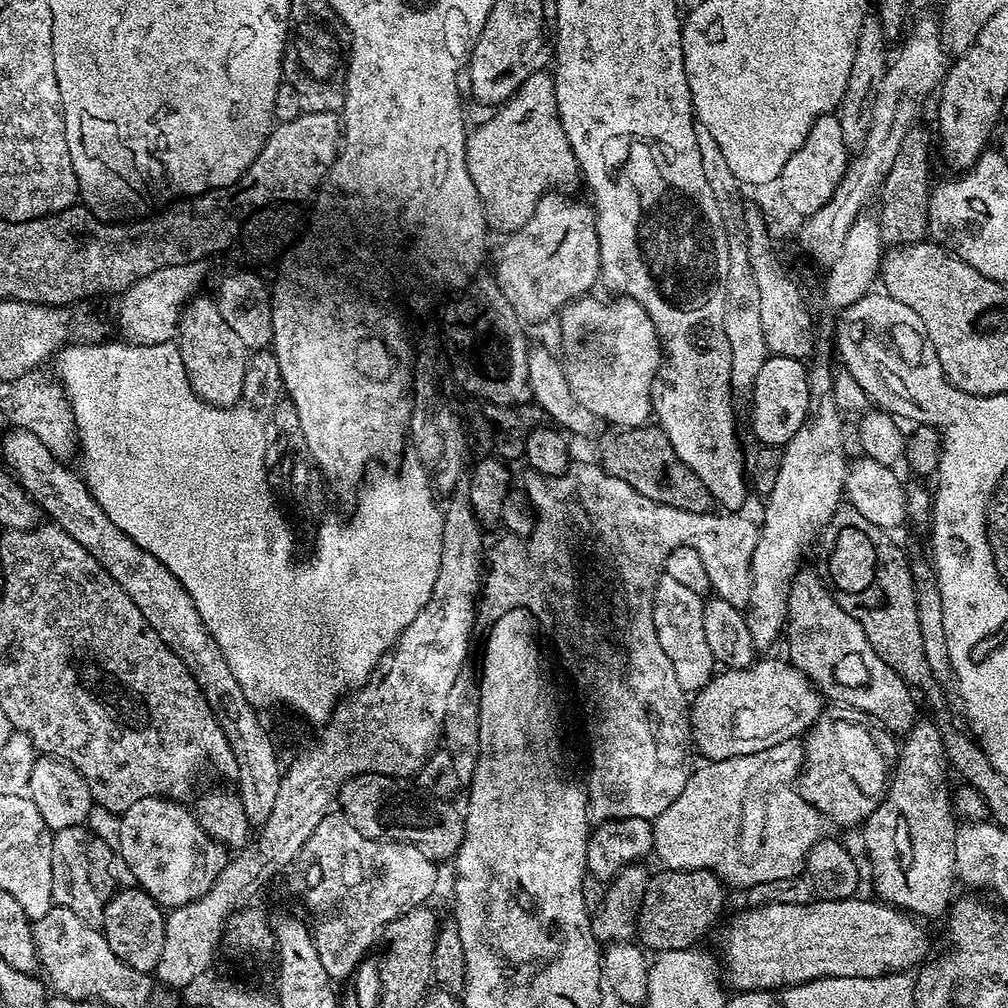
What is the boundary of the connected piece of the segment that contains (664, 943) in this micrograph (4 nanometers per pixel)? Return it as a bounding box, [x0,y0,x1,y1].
[636,870,724,954]

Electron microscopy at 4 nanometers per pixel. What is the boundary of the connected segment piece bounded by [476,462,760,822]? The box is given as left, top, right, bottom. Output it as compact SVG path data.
M593 462L593 464L578 464L579 463L577 463L575 466L569 467L568 471L563 472L560 476L544 476L541 474L541 472L532 472L531 474L528 474L528 477L525 478L522 488L526 493L527 500L529 500L529 502L532 504L532 509L536 518L536 526L533 528L532 533L526 537L504 534L504 537L502 537L501 540L493 546L493 548L491 545L490 551L486 556L486 571L482 577L482 591L480 593L480 598L477 600L476 625L480 628L489 628L492 626L495 620L502 618L502 614L506 614L515 608L524 608L528 613L530 613L530 615L532 615L533 620L535 620L537 625L539 625L539 627L542 629L543 635L545 632L545 634L552 639L552 644L554 647L556 647L557 654L564 659L564 664L566 667L568 667L569 674L572 675L570 678L571 683L573 685L584 684L584 686L586 686L586 690L590 690L590 692L586 692L586 694L592 694L592 696L594 696L594 698L592 698L594 702L582 702L582 706L590 706L590 710L586 713L586 716L600 716L600 718L586 718L588 740L590 743L592 743L592 769L590 769L588 772L588 784L586 783L586 791L588 793L588 803L590 805L591 815L595 817L595 819L597 816L597 818L600 819L598 820L600 822L613 822L615 820L626 820L630 818L642 818L643 820L653 821L656 819L656 817L662 815L662 813L679 798L679 796L682 794L682 790L686 786L686 782L688 781L690 775L690 767L688 768L688 748L690 752L690 741L692 740L690 700L686 695L684 688L682 686L678 686L678 678L674 674L674 666L670 662L670 658L666 658L666 650L662 650L662 646L658 642L657 632L654 628L654 618L652 617L652 607L654 606L654 594L656 593L656 587L658 586L661 576L665 575L664 563L668 558L670 558L670 554L674 550L678 550L678 546L690 546L694 550L698 550L698 554L702 554L702 558L706 562L706 570L710 574L710 582L712 583L715 595L725 599L726 602L732 603L733 606L738 609L747 609L748 599L750 598L750 590L752 589L752 559L754 558L754 548L758 546L760 529L758 527L757 521L754 522L752 520L747 520L746 517L740 516L744 514L721 514L716 510L709 510L706 512L691 512L690 510L675 508L669 504L662 504L659 500L653 498L651 495L648 495L649 497L643 496L643 494L635 488L635 483L623 480L617 476L610 475L609 472L604 471L603 467L601 467L599 463Z

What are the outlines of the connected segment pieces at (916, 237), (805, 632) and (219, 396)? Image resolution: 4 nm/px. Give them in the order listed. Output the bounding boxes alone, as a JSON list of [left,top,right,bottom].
[[878,126,934,245],[787,571,918,734],[178,298,250,408]]

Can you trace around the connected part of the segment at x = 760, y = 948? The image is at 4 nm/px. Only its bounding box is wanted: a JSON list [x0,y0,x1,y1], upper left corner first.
[722,898,929,993]

